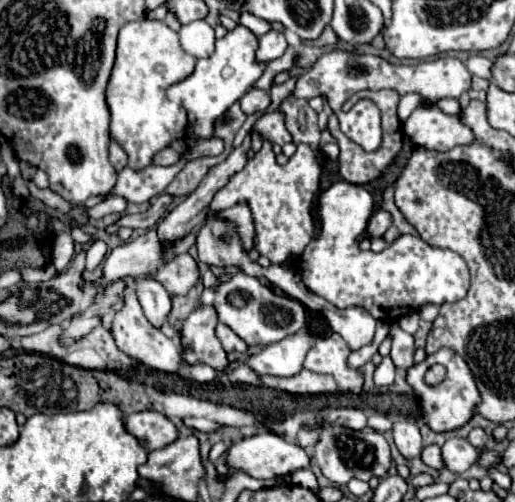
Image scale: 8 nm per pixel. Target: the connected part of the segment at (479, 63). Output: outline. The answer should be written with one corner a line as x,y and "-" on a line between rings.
469,56
467,58
467,70
471,72
471,74
475,74
475,76
481,76
481,78
491,78
491,66
493,66
493,62
491,60
487,60
485,56

